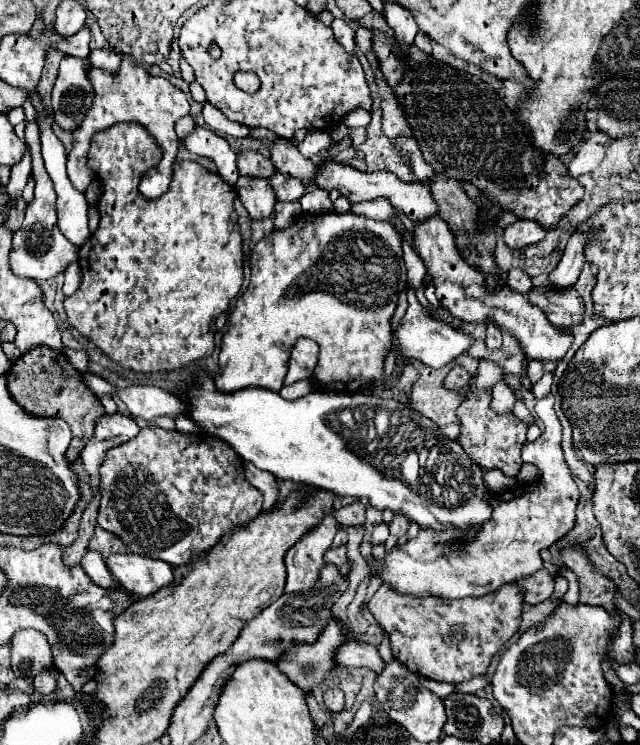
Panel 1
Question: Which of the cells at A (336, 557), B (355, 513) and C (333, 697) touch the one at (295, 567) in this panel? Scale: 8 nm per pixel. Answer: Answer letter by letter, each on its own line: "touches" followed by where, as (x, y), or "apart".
A: touches (324, 553)
B: touches (336, 520)
C: apart

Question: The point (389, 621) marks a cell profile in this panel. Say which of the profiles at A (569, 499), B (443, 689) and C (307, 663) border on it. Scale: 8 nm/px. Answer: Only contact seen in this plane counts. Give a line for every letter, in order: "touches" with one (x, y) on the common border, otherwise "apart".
A: touches (444, 598)
B: touches (438, 681)
C: apart

